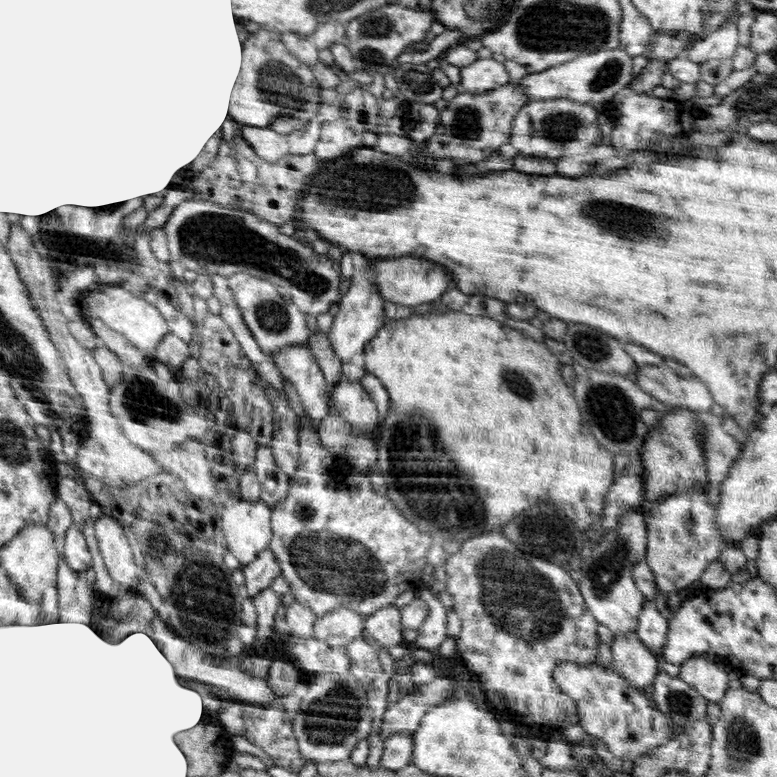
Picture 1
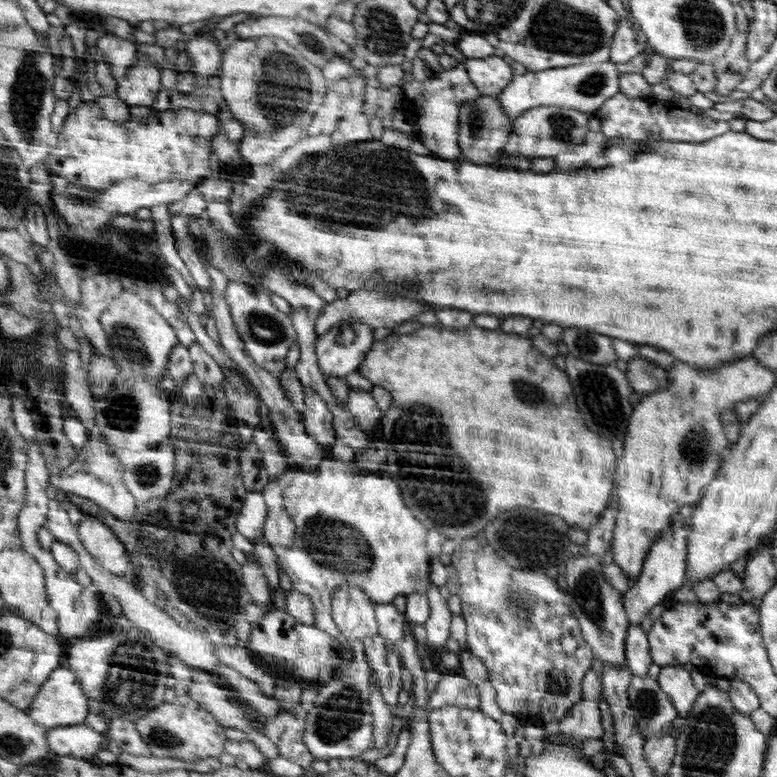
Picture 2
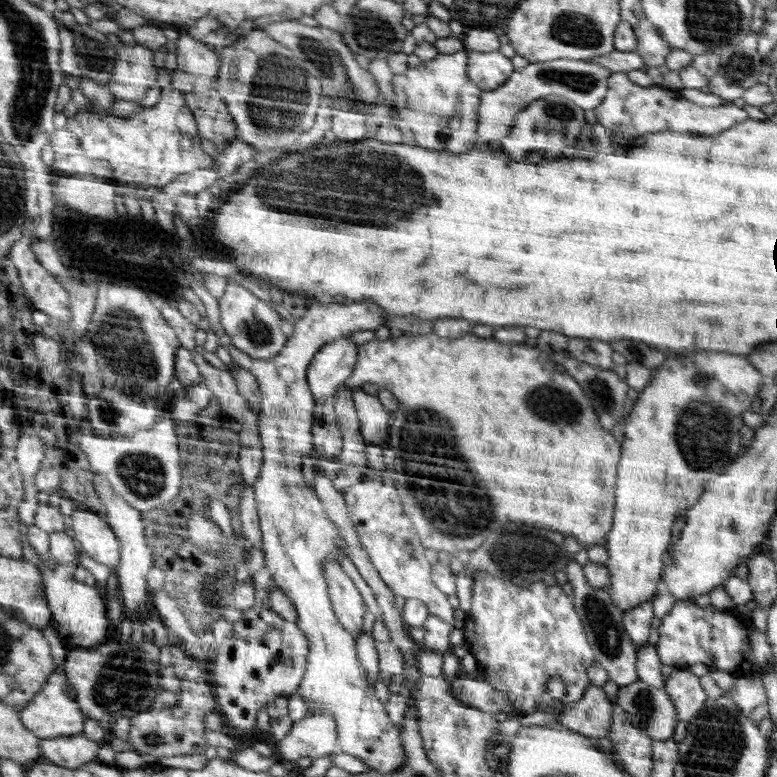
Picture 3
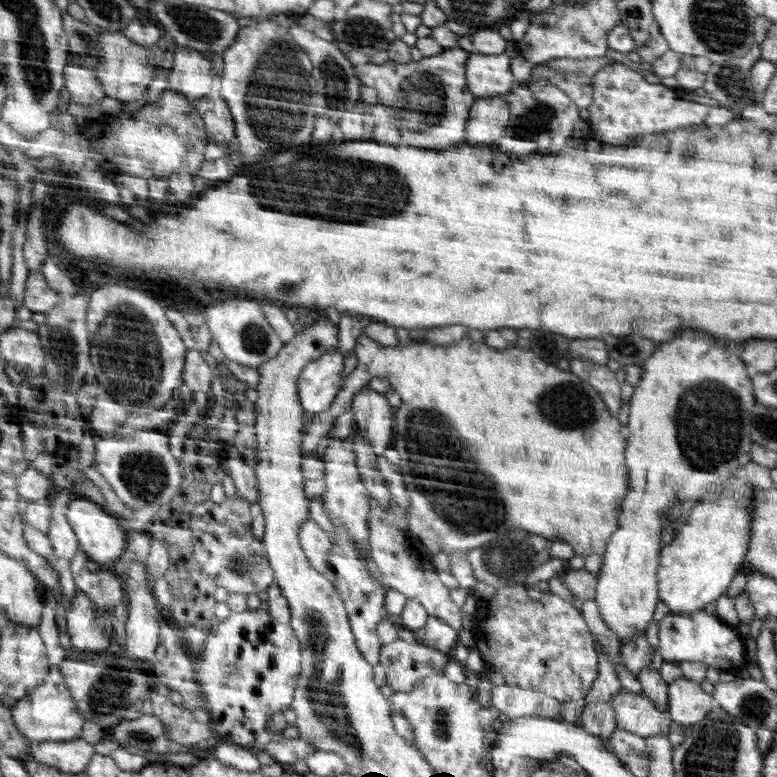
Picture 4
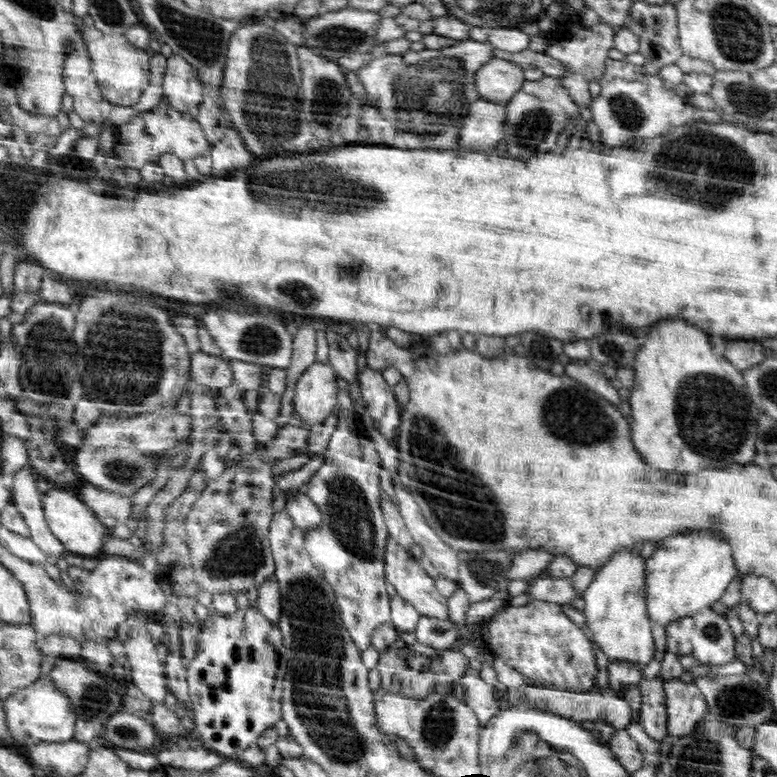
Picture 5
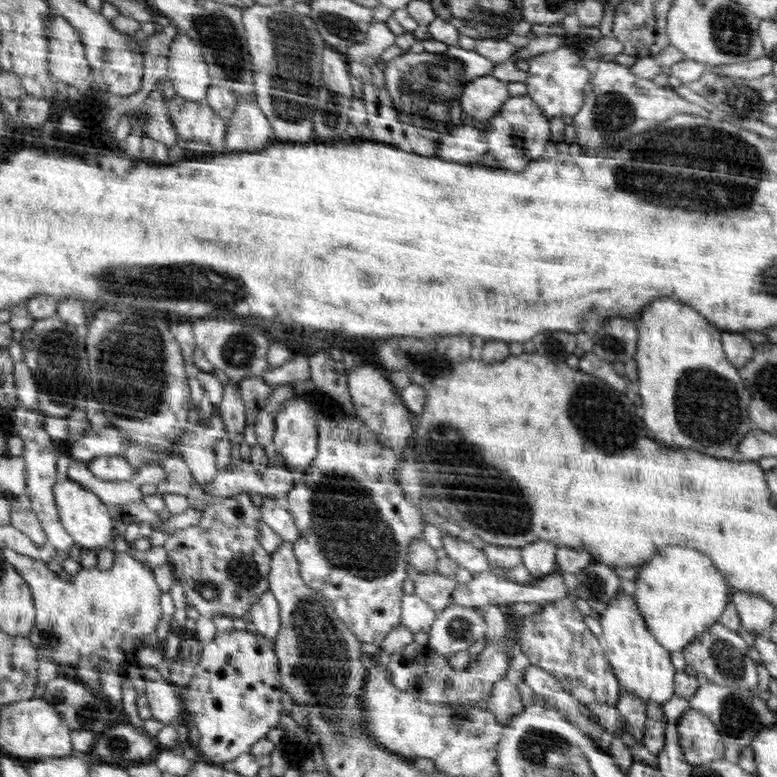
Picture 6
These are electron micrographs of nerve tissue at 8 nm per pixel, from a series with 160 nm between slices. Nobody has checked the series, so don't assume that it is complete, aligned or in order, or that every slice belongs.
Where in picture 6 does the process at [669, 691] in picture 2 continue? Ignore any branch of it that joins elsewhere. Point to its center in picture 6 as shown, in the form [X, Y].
[701, 742]

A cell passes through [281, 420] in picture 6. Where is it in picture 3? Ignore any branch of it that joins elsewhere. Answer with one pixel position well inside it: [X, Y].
[332, 367]

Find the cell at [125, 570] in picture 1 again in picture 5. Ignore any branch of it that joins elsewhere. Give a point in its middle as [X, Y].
[73, 525]

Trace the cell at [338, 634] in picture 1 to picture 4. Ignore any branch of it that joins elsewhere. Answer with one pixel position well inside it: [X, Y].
[316, 544]

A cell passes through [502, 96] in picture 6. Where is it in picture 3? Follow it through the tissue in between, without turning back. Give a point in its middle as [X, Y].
[490, 70]

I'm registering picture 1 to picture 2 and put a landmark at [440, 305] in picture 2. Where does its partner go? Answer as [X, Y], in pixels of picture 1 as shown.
[433, 292]

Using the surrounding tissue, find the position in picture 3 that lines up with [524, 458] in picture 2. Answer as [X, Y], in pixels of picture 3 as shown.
[527, 469]

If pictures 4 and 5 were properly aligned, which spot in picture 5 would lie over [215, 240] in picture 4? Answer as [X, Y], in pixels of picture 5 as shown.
[219, 243]

